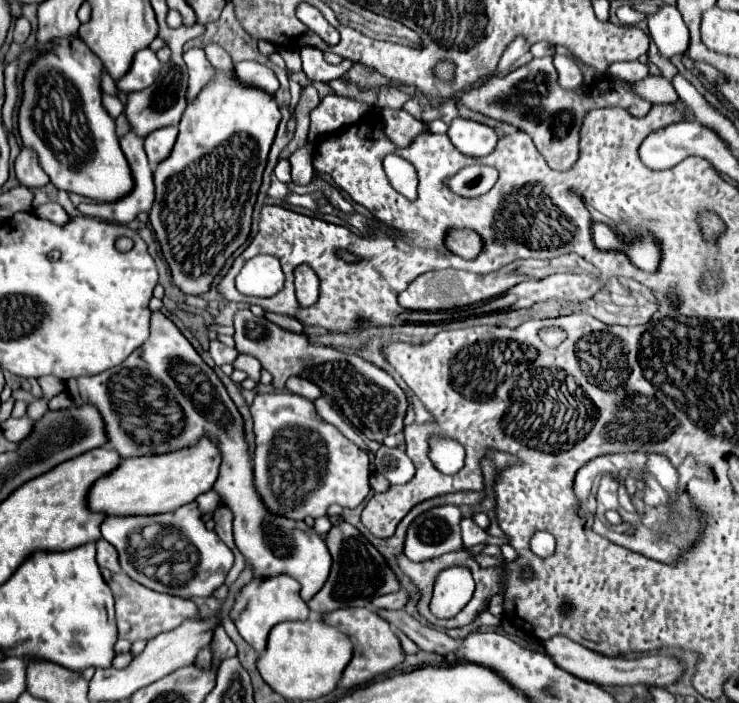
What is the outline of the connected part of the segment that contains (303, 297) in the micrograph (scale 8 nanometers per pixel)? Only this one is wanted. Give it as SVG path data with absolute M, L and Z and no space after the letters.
M300 264L294 270L294 276L296 276L296 298L298 304L302 308L311 306L318 299L318 286L320 286L320 280L318 280L316 272L308 264Z

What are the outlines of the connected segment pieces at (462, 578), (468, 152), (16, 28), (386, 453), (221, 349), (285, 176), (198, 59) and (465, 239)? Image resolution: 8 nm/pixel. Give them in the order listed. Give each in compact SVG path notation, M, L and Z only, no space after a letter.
M450 566L436 578L430 612L438 618L452 618L470 602L472 594L474 580L470 570L464 566Z
M454 118L448 136L464 156L474 156L474 158L488 156L498 142L498 136L490 126L466 118Z
M18 18L13 24L13 40L18 44L24 44L28 34L30 34L30 22L26 18Z
M380 446L374 456L376 472L380 472L390 484L406 484L414 476L414 464L406 452Z
M212 340L212 342L210 342L210 356L212 356L212 360L216 362L216 366L222 366L222 364L232 364L232 362L236 360L238 352L236 352L234 348L224 346L224 344L218 342L218 340Z
M280 160L278 166L276 166L276 170L274 170L274 174L276 174L276 178L278 178L280 182L290 184L290 182L292 182L292 178L290 178L290 162L288 162L288 160Z
M190 48L188 52L184 52L184 62L188 66L188 74L190 74L190 80L188 80L188 94L186 94L186 100L192 102L200 90L212 82L216 70L214 66L208 62L204 50L200 48Z
M452 230L446 238L446 246L450 252L456 252L458 256L476 258L476 254L482 248L482 242L480 236L476 236L476 232L472 230Z

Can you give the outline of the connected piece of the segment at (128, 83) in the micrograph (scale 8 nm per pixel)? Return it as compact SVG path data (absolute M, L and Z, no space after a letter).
M150 48L138 50L134 54L130 70L120 80L116 80L116 86L124 94L148 88L148 84L152 84L156 80L158 72L160 72L160 66L162 66L160 60L156 58L156 54Z

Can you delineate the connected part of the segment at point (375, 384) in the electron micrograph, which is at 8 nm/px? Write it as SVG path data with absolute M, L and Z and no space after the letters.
M238 310L234 314L235 332L233 338L236 342L236 350L242 352L242 354L250 354L250 356L258 358L262 368L268 370L274 376L274 382L272 382L274 388L284 390L284 384L290 376L306 378L306 380L314 382L322 390L322 396L332 400L332 404L340 408L340 412L350 420L350 424L354 428L358 428L362 434L366 434L370 440L382 442L386 436L402 432L402 428L404 428L402 420L404 420L404 412L406 412L406 396L388 372L378 368L376 364L360 358L358 354L346 354L346 352L340 352L336 348L310 344L306 334L296 334L296 332L290 332L290 330L284 330L284 328L272 324L266 318L246 318L246 314L252 314L252 312L250 310Z

